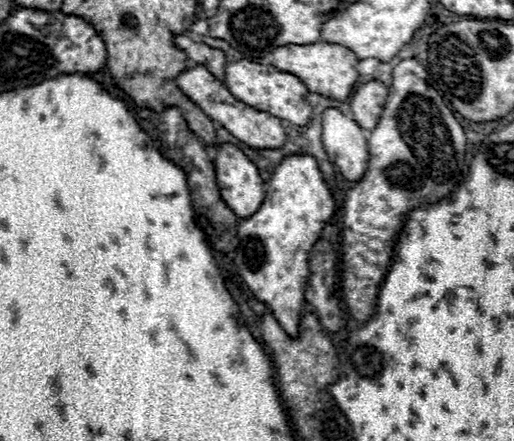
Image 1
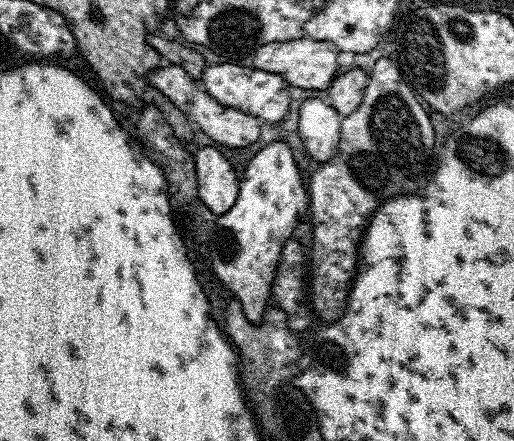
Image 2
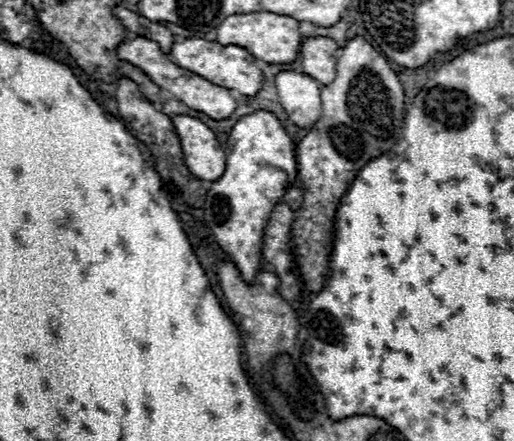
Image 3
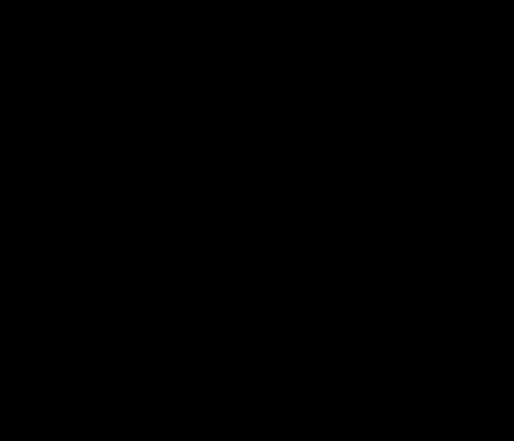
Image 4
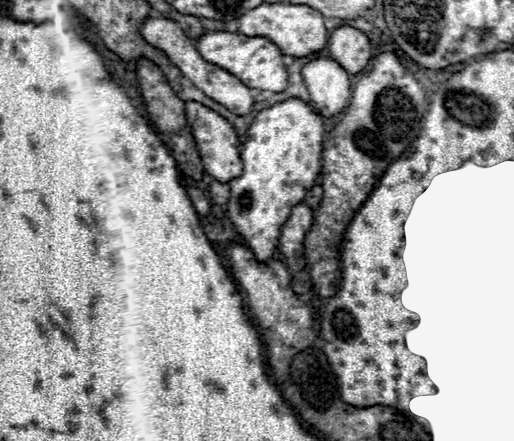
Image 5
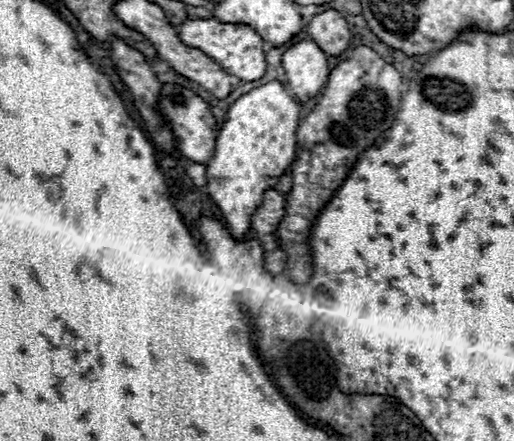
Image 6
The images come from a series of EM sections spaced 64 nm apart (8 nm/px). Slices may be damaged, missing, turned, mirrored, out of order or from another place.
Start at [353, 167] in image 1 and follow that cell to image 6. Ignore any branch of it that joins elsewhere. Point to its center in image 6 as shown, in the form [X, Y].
[306, 66]

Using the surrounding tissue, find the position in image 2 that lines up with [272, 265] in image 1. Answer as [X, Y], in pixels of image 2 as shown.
[244, 263]

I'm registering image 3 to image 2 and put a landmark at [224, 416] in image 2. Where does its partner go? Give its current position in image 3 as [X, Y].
[226, 393]

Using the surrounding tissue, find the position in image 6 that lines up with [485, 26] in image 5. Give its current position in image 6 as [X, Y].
[466, 15]

